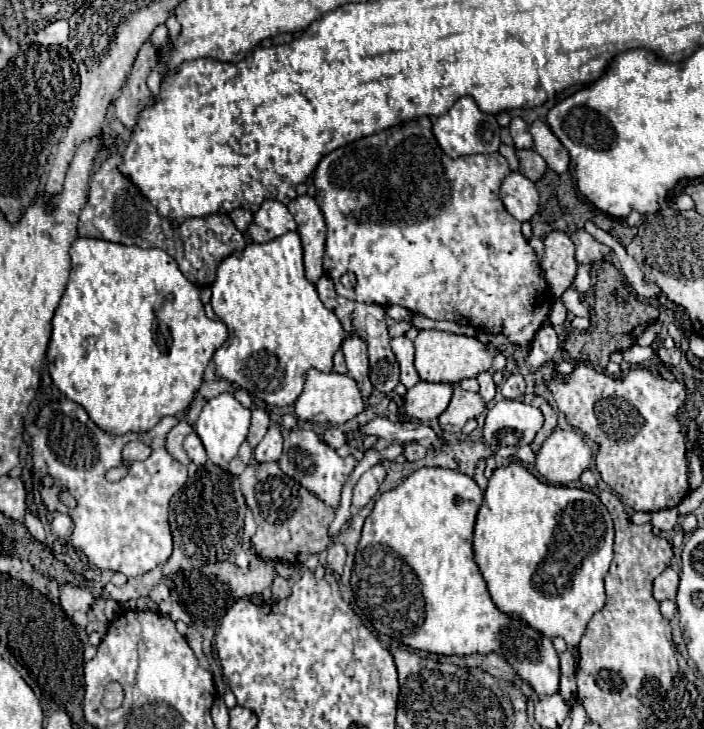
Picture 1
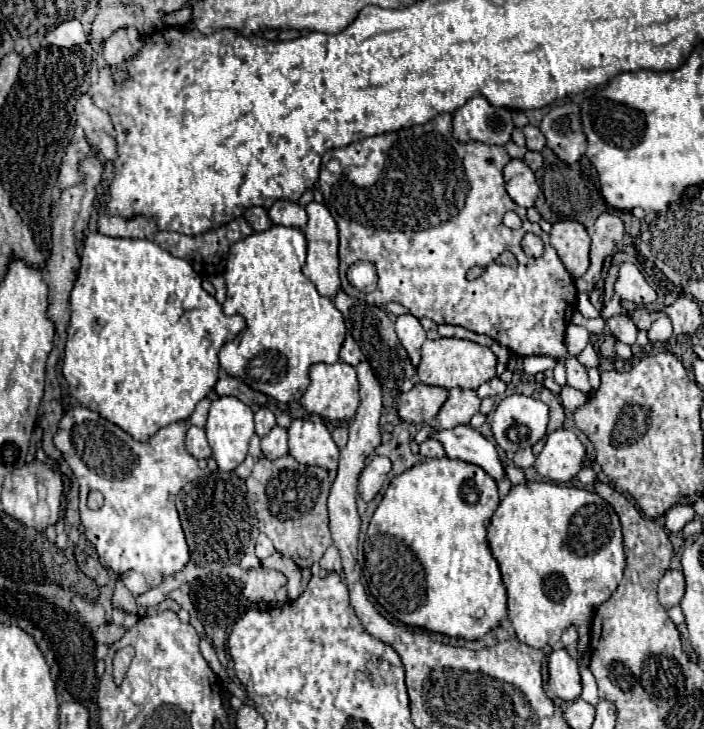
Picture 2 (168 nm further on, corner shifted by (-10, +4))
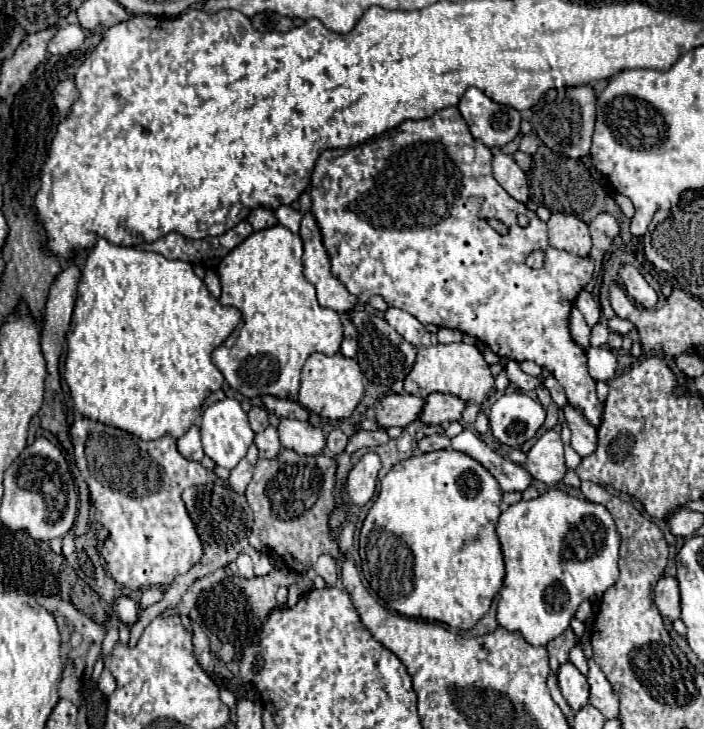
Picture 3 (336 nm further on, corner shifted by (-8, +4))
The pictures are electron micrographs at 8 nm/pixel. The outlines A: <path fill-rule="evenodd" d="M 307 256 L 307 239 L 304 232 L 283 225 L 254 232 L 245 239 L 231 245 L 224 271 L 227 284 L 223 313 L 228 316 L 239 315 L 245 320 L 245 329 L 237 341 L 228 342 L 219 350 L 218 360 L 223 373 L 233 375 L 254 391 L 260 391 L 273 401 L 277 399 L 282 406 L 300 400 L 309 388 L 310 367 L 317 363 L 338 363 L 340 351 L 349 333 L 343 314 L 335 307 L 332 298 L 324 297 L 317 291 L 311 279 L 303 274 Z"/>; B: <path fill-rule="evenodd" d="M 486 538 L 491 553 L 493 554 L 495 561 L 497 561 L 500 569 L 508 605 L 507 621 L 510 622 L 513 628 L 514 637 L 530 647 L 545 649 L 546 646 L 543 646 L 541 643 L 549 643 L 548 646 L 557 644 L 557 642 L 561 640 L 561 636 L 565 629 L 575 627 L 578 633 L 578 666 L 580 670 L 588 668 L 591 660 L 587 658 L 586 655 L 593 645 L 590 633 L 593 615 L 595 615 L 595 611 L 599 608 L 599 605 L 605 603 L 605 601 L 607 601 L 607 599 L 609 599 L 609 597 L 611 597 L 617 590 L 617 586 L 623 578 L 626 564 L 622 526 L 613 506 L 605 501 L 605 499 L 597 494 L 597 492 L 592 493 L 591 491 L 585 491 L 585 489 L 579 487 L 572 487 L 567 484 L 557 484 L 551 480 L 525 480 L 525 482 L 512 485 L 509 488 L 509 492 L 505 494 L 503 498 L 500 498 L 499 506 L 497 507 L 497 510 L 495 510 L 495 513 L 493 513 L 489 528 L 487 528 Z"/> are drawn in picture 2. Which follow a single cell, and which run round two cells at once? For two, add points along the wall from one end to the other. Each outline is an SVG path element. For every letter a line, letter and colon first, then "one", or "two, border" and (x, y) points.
A: one
B: one

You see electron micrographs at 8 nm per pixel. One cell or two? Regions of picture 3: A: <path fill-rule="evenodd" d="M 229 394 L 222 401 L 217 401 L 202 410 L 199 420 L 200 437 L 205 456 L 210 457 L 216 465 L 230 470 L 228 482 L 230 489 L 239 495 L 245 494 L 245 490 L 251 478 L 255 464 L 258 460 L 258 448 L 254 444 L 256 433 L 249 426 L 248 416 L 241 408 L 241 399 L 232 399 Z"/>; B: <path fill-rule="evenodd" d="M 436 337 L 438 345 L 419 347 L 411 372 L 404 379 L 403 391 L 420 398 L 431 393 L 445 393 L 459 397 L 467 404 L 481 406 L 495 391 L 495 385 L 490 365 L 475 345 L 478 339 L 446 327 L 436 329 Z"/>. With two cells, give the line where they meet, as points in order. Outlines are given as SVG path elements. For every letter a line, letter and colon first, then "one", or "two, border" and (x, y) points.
A: two, border (253, 444), (242, 457), (230, 470)
B: two, border (438, 344), (447, 344), (455, 341), (474, 344)

